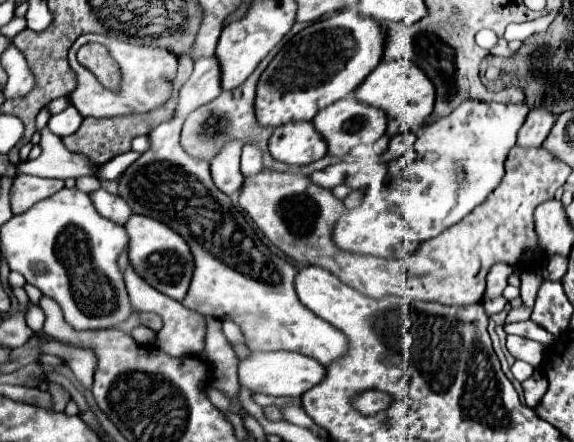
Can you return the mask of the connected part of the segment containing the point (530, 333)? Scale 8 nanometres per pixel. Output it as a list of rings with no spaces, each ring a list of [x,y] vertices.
[[[521,321],[521,323],[513,323],[513,325],[505,325],[505,331],[511,333],[511,335],[519,335],[519,337],[539,341],[543,345],[551,345],[557,339],[555,335],[551,335],[549,331],[545,331],[543,327],[539,327],[533,321]]]

